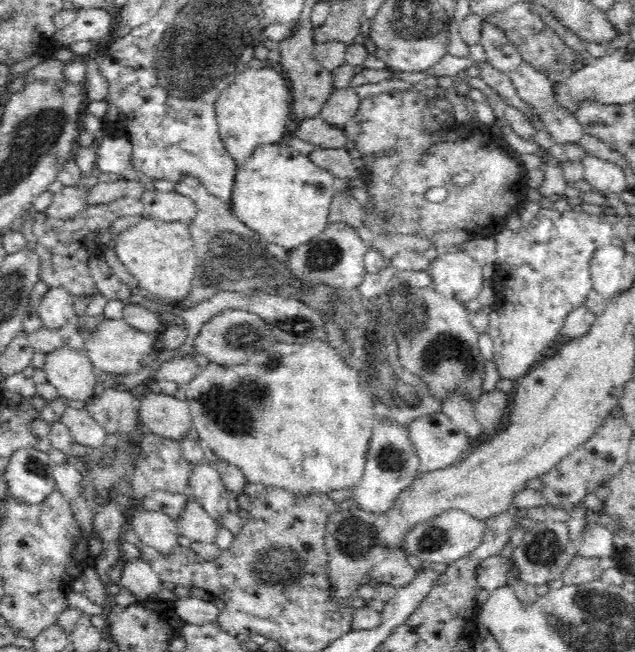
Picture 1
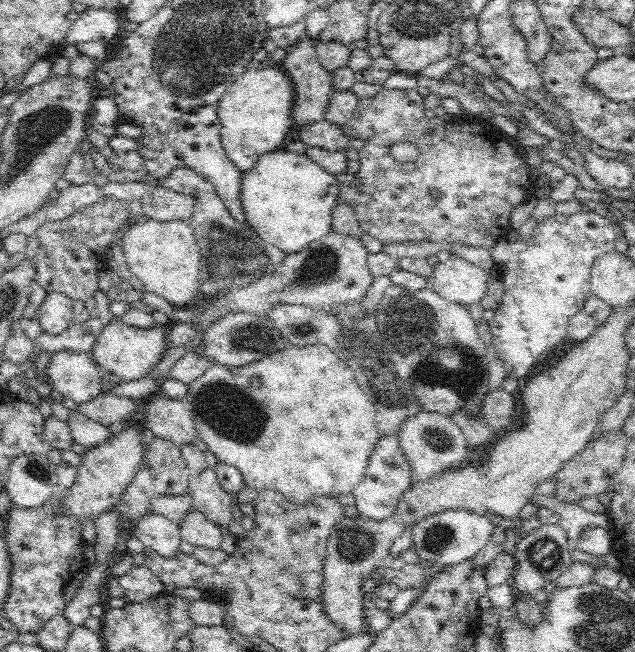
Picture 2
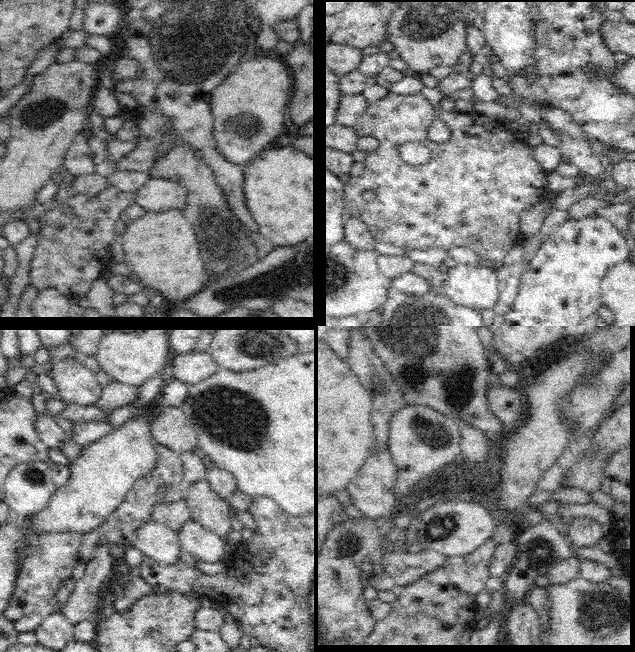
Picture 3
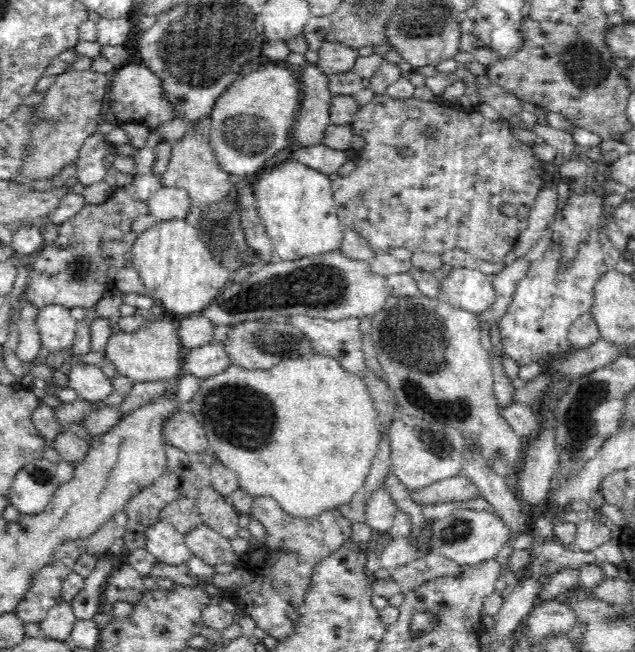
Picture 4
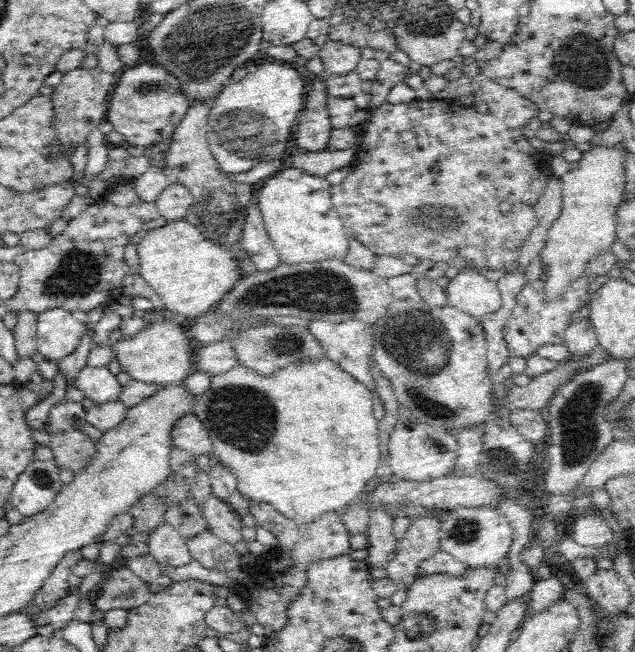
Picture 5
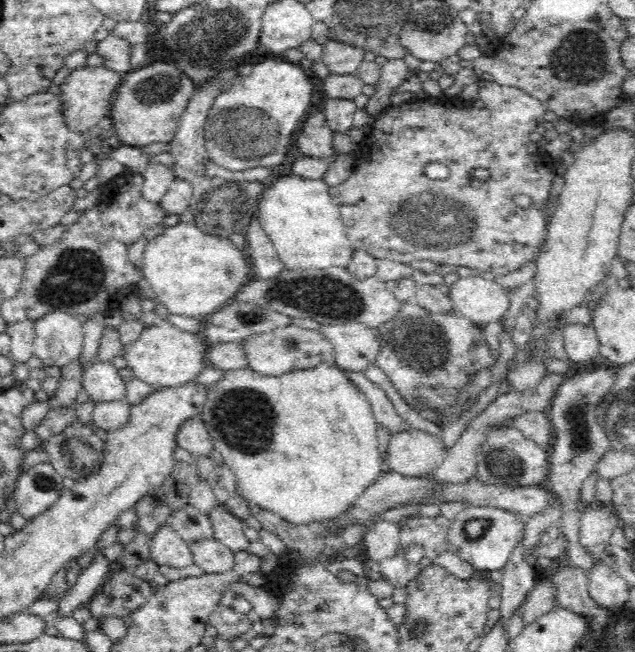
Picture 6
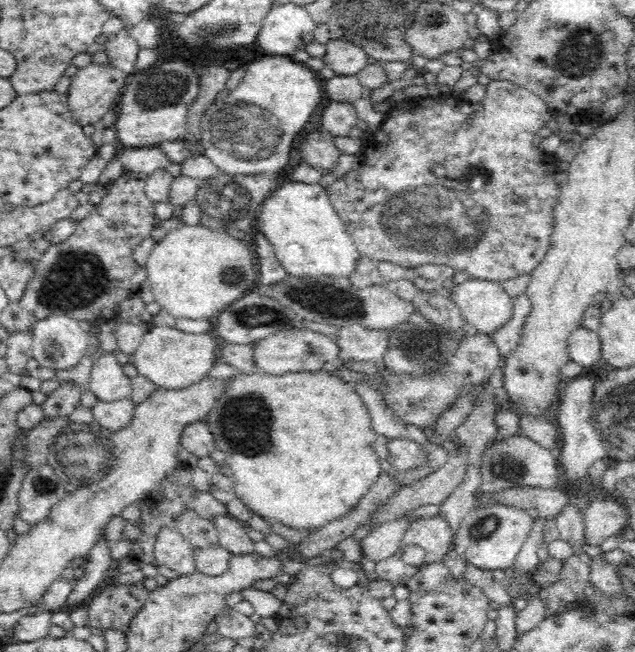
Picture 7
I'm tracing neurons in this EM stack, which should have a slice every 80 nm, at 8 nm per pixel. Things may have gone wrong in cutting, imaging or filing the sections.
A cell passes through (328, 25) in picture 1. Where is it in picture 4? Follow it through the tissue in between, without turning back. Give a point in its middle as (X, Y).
(361, 21)

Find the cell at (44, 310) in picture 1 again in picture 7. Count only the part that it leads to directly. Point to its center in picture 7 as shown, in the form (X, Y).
(59, 344)

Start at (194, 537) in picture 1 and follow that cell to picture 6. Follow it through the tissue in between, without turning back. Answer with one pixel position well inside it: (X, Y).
(214, 558)

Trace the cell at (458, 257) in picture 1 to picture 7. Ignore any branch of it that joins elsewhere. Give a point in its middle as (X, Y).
(486, 305)

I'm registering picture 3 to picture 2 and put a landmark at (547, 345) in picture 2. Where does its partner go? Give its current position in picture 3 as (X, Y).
(542, 337)

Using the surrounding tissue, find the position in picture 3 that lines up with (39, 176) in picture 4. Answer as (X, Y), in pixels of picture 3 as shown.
(34, 166)

